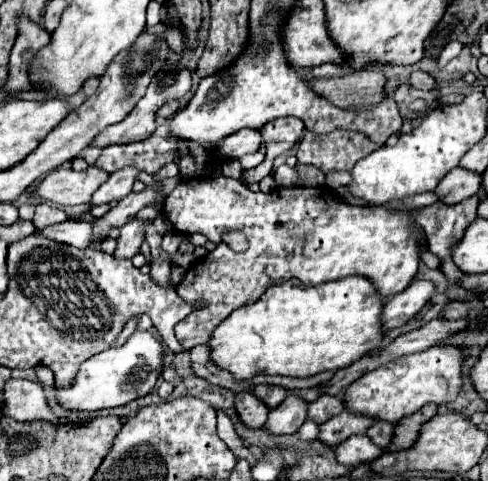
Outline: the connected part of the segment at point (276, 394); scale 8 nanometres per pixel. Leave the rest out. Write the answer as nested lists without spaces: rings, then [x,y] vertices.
[[[260,384],[260,386],[254,388],[254,396],[256,396],[260,402],[264,402],[270,410],[276,408],[276,406],[280,406],[280,404],[284,402],[286,394],[288,394],[288,390],[280,388],[280,386],[266,386],[266,384]]]

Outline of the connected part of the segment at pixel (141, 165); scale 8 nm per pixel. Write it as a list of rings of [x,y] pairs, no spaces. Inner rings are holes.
[[[152,134],[142,142],[116,144],[104,148],[96,160],[96,166],[100,170],[106,170],[108,174],[114,174],[124,166],[134,166],[142,172],[158,174],[168,162],[174,162],[178,158],[180,148],[176,144],[170,144],[166,138],[158,134]]]

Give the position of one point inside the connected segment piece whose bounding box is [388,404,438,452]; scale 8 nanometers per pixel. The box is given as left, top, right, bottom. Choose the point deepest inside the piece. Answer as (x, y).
(406, 431)

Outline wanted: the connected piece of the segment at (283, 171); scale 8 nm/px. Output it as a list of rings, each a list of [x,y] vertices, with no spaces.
[[[282,164],[274,172],[274,180],[278,186],[296,186],[298,184],[298,172],[296,172],[296,168]]]

